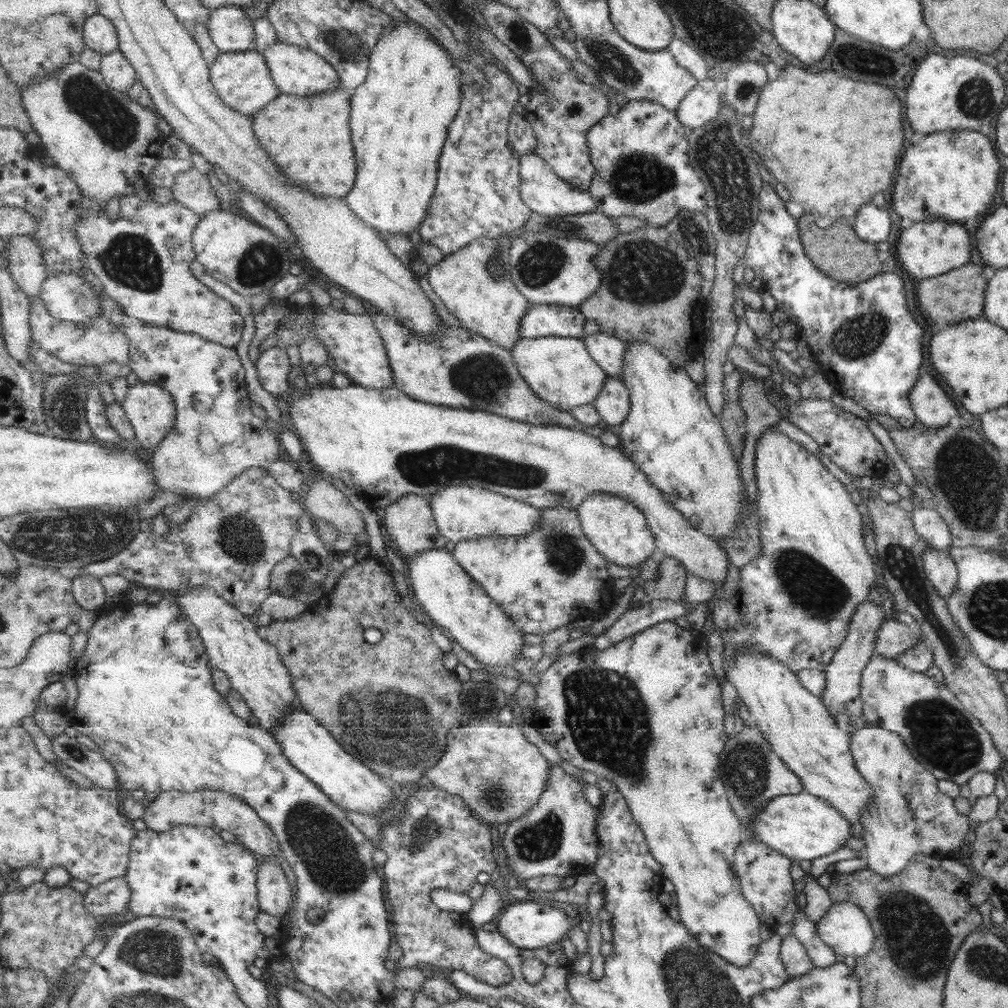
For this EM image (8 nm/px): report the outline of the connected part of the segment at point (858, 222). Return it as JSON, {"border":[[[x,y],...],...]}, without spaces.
{"border":[[[864,204],[864,208],[860,208],[851,219],[851,224],[858,239],[876,244],[886,242],[892,228],[890,214],[886,210],[876,208],[874,204]]]}

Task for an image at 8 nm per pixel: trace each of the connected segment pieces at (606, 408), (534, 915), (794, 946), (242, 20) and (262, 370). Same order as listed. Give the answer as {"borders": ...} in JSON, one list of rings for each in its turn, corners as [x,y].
{"borders":[[[[610,377],[595,405],[602,415],[603,422],[618,429],[632,412],[630,389],[621,378]]],[[[513,901],[501,916],[498,930],[516,946],[539,949],[568,938],[568,932],[574,926],[570,917],[572,917],[571,914],[548,904],[538,904],[536,901]]],[[[794,933],[782,939],[780,958],[789,979],[800,978],[815,967],[804,945],[797,940]]],[[[238,5],[213,9],[207,27],[224,52],[248,52],[259,48],[255,20]]],[[[278,346],[261,353],[256,362],[263,388],[276,397],[288,397],[293,390],[290,387],[292,360],[288,352]]]]}

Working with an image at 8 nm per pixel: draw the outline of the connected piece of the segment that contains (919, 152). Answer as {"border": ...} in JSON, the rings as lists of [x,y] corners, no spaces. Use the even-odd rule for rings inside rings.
{"border":[[[964,130],[960,131],[960,138],[944,142],[944,132],[930,134],[902,154],[892,194],[892,210],[898,214],[900,208],[900,216],[916,221],[928,216],[928,220],[940,218],[965,223],[988,208],[998,190],[1000,172],[1000,160],[988,136]]]}

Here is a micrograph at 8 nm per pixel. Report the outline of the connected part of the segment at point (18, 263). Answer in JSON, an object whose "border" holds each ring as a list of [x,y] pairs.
{"border":[[[17,235],[8,243],[7,251],[10,256],[9,269],[16,282],[31,299],[42,297],[44,285],[51,276],[42,245],[34,236]]]}

